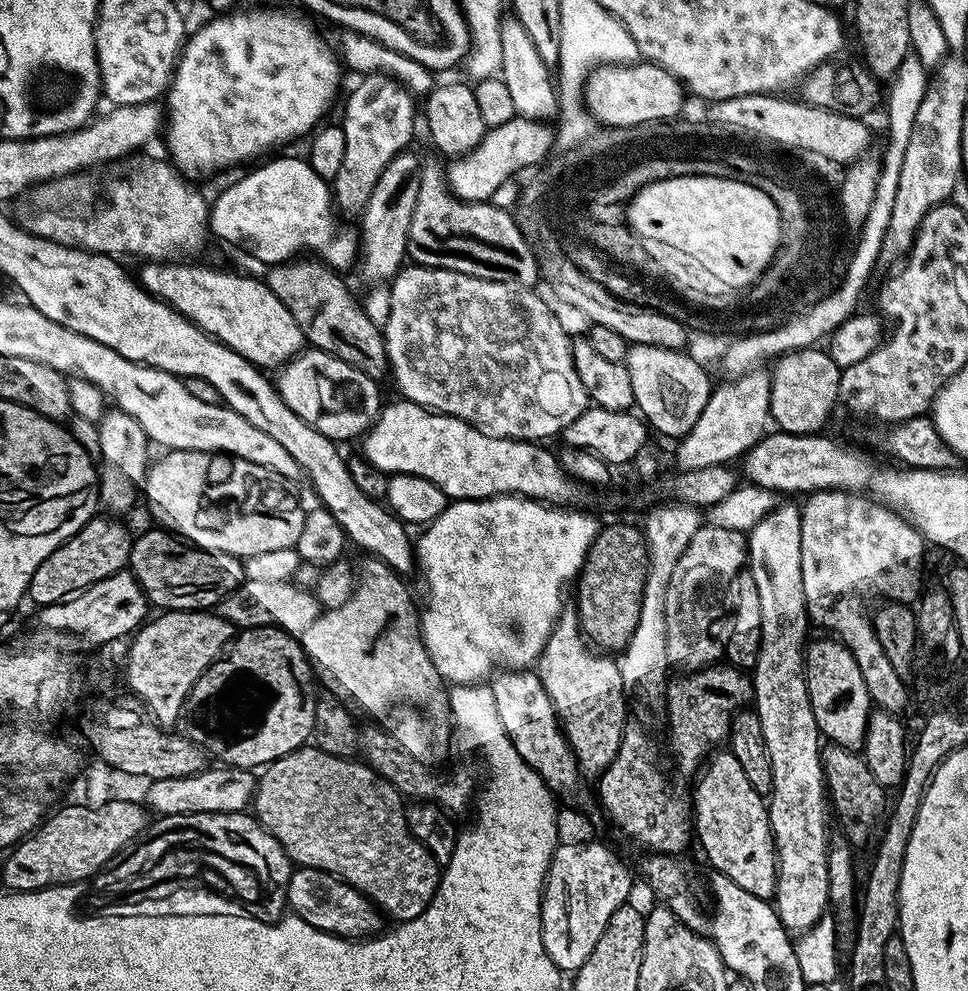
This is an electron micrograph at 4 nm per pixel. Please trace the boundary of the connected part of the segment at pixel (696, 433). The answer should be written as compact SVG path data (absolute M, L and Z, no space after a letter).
M757 366L725 380L725 384L717 383L713 387L706 410L702 410L698 422L694 422L692 431L679 441L676 460L681 469L728 464L735 456L736 459L741 457L756 445L769 427L771 375L763 367Z

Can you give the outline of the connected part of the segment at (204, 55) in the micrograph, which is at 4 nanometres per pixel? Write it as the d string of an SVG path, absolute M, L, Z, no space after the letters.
M288 8L240 11L217 15L220 16L217 20L202 25L193 36L191 33L185 39L166 89L168 152L172 155L171 163L188 178L199 172L216 172L255 156L263 157L267 148L284 144L295 136L307 137L321 123L319 120L340 88L341 61L333 45L331 48L320 37L319 30L303 11L291 12Z

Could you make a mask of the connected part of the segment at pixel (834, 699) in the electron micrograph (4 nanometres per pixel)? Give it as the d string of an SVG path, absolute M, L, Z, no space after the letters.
M813 639L806 648L806 679L814 722L825 741L853 750L863 749L868 717L874 711L872 695L868 693L858 662L854 662L854 654L839 640L824 639L828 640Z

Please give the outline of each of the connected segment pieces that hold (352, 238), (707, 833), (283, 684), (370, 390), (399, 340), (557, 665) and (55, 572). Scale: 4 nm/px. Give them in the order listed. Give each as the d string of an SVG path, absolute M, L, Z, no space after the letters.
M280 156L277 160L267 160L263 161L265 164L261 168L246 173L241 180L236 180L229 188L222 189L217 194L216 201L211 201L208 214L211 235L249 252L263 266L287 264L301 254L319 254L324 263L334 269L345 270L351 264L353 267L358 260L358 232L355 227L340 228L336 232L337 213L334 211L334 193L329 181L314 174L307 159Z
M727 750L716 752L708 760L708 769L704 773L699 773L700 781L696 784L696 804L694 800L694 836L700 839L700 844L709 860L716 868L714 869L719 875L730 878L732 882L737 882L742 890L746 890L748 894L754 897L762 898L769 901L775 897L777 884L777 864L776 864L776 848L773 846L772 831L770 830L770 822L768 821L768 805L765 797L760 795L758 790L754 790L754 786L750 786L750 782L746 778L746 773L742 771L742 762L738 762L738 758L734 758L734 754Z
M273 627L241 631L231 641L226 655L215 660L189 690L183 707L185 713L192 712L188 720L188 736L221 765L249 770L270 765L295 748L305 747L313 735L317 697L312 694L312 680L314 684L308 657L295 635Z
M309 347L283 365L278 375L280 377L275 377L274 383L286 406L290 406L290 410L294 410L294 414L298 414L302 422L314 426L331 440L343 442L352 440L355 436L356 439L363 437L380 414L381 385L362 374L362 370L358 370L353 364L342 362L342 358L334 354Z
M404 266L396 273L390 284L390 314L389 320L382 327L384 334L384 349L388 355L388 370L390 380L396 383L396 388L400 391L399 395L405 400L411 400L413 404L420 404L422 407L433 412L443 412L445 416L453 416L459 420L464 420L467 424L472 424L476 428L481 428L484 432L491 433L492 436L509 436L512 440L531 440L533 442L547 441L547 436L559 437L565 428L570 426L570 422L574 422L574 418L578 418L578 414L585 412L590 406L590 401L586 390L582 386L582 378L578 378L578 370L574 366L574 358L572 357L572 340L570 336L564 333L564 328L560 325L558 317L552 313L552 308L536 293L532 288L521 288L519 284L507 284L506 282L494 282L493 280L483 280L482 278L474 278L470 274L462 274L454 271L453 268L426 268L423 266Z
M561 611L550 638L536 659L534 671L540 677L550 702L560 718L560 727L568 740L576 763L585 777L599 777L610 766L624 737L624 700L626 693L620 665L611 655L589 644L580 629L575 611Z
M95 516L60 547L56 547L49 558L43 560L28 583L27 595L44 607L59 603L69 596L82 592L94 582L123 571L132 552L133 533L112 516Z

